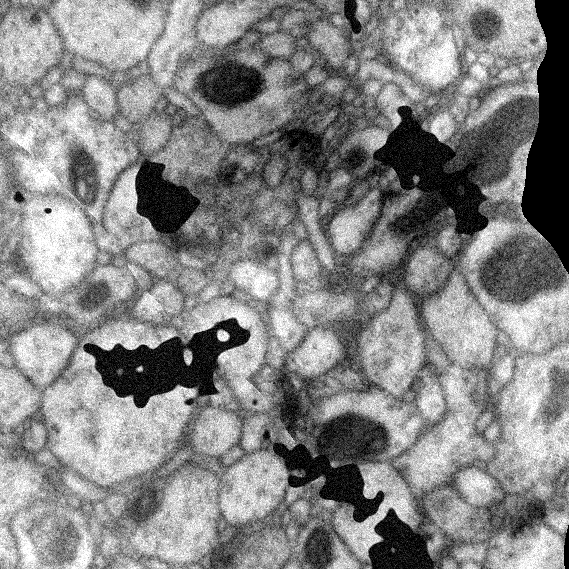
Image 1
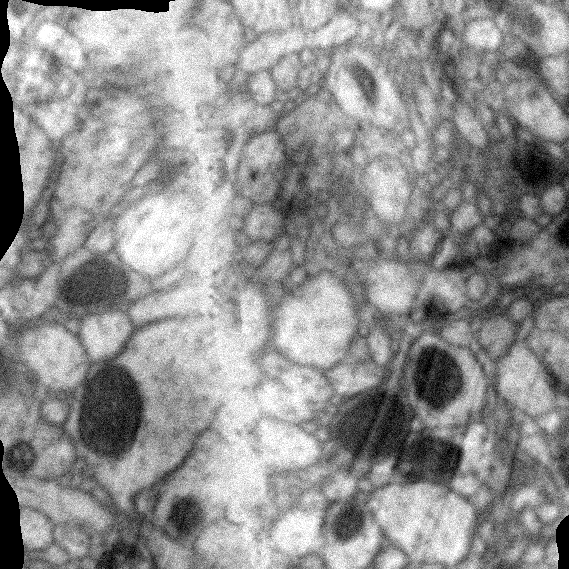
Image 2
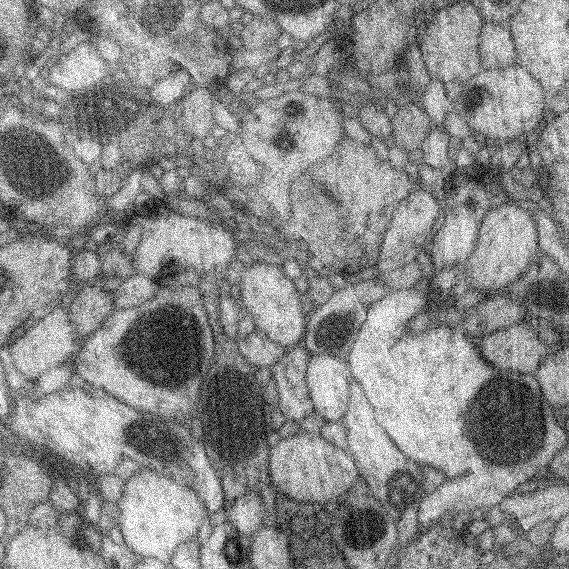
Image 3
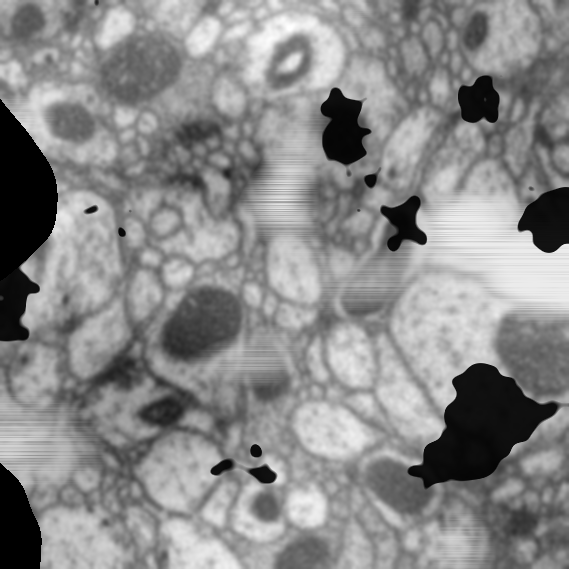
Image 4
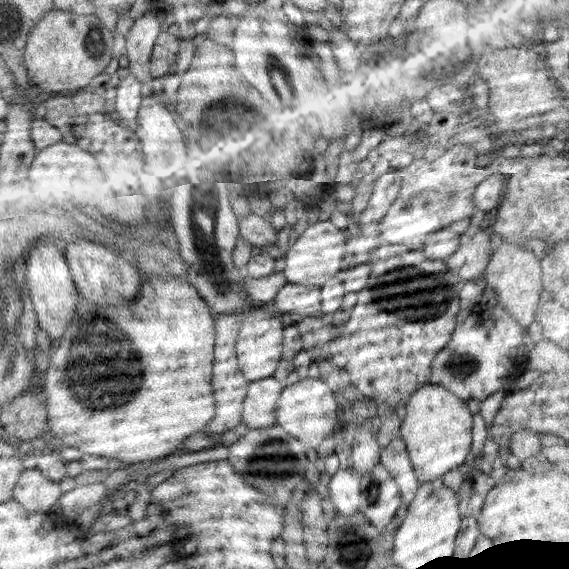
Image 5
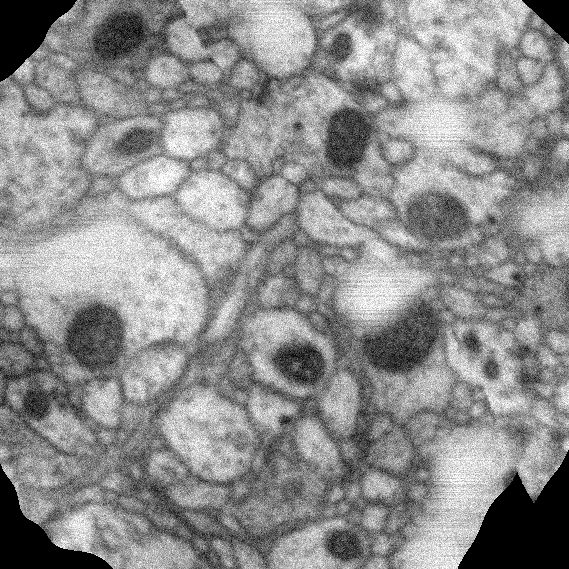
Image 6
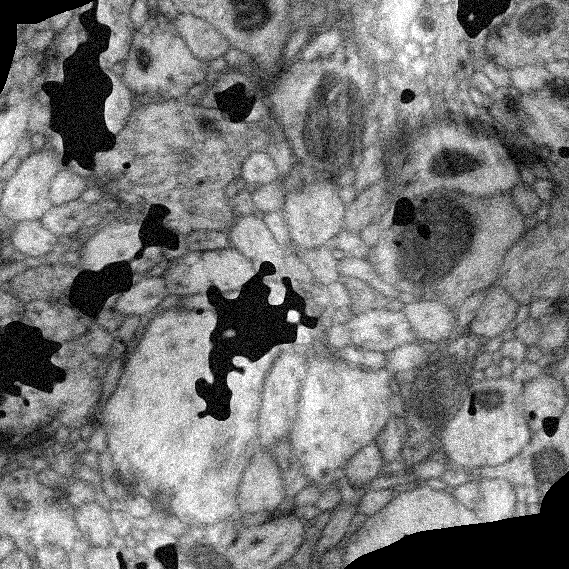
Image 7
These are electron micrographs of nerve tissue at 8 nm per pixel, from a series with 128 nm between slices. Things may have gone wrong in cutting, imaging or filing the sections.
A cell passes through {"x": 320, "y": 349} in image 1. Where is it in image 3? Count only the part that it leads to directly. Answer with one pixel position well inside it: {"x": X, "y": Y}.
{"x": 257, "y": 350}

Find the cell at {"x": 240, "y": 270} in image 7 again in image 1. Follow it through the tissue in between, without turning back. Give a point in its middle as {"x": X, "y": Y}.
{"x": 214, "y": 432}

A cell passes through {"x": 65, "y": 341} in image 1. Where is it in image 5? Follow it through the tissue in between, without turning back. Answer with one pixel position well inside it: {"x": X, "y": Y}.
{"x": 94, "y": 272}

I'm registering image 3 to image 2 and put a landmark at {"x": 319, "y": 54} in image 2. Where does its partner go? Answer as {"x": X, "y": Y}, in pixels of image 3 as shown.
{"x": 374, "y": 96}

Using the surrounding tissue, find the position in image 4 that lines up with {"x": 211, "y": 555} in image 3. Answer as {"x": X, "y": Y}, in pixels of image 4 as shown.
{"x": 247, "y": 506}

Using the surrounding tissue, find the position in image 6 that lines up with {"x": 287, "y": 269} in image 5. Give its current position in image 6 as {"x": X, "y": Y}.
{"x": 294, "y": 232}

